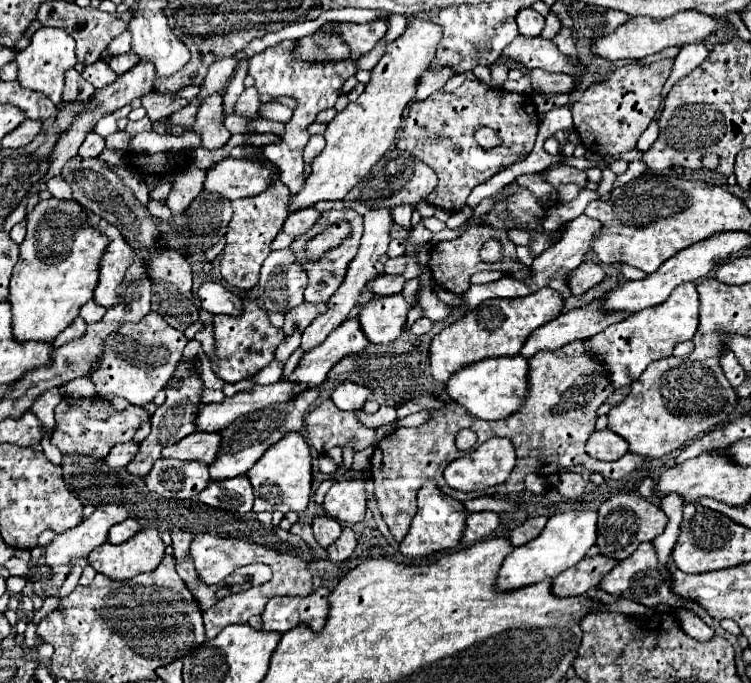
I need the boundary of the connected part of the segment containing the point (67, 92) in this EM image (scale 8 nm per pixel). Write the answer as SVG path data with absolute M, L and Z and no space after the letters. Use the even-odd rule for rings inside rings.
M74 68L66 72L66 86L64 86L64 94L62 94L62 100L64 100L64 102L88 100L94 92L96 92L96 88L92 88L92 86L80 76L80 72L76 72Z

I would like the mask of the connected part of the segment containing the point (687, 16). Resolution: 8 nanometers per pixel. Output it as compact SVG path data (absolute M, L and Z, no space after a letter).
M686 10L686 12L676 12L670 18L664 20L656 20L656 18L646 18L646 16L636 16L630 18L626 24L622 24L622 28L616 28L610 36L602 36L598 40L592 40L590 50L594 56L608 60L608 62L616 62L616 60L642 60L646 56L652 56L656 52L660 52L662 48L668 46L684 46L696 40L706 40L710 34L714 34L718 30L718 22L712 16L694 12L694 10Z

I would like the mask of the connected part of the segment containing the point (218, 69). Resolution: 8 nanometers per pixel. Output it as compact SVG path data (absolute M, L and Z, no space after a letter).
M226 56L226 58L214 62L214 64L208 68L208 74L206 74L204 82L202 82L202 90L200 90L200 94L198 94L198 100L200 100L200 102L202 102L206 96L214 94L214 92L224 92L224 90L226 90L228 82L230 82L230 76L232 76L232 72L234 72L234 68L236 68L236 62L238 62L236 56Z

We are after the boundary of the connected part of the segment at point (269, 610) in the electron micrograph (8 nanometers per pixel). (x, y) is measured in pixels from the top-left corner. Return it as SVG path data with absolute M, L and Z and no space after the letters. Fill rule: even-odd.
M318 588L304 598L278 596L266 604L262 614L262 630L286 634L290 628L306 624L312 632L318 632L326 622L328 608L328 588Z

